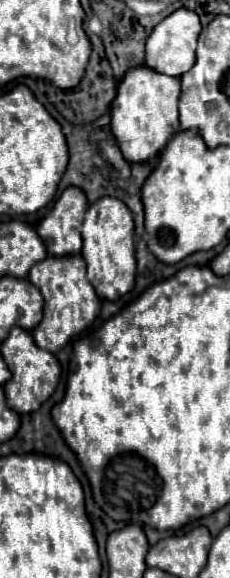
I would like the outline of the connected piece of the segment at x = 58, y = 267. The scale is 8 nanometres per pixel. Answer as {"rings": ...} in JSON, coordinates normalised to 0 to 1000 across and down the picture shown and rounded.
{"rings":[[[352,439],[204,443],[126,467],[126,484],[178,502],[196,516],[196,547],[143,571],[143,585],[170,602],[239,612],[413,554],[413,547],[430,543],[439,519],[370,478],[370,457]]]}

